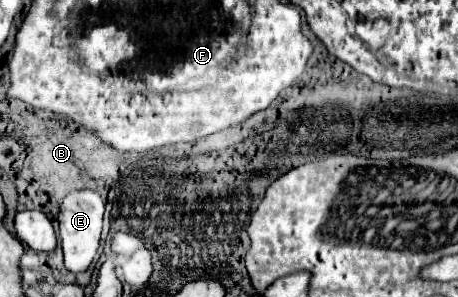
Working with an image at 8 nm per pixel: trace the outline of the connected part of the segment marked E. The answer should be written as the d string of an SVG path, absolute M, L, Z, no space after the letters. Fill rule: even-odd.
M75 189L65 195L57 221L59 221L61 247L65 253L65 267L69 271L73 271L73 273L85 271L91 265L91 261L95 259L97 249L99 249L103 213L105 213L105 203L103 203L101 195L93 189Z

